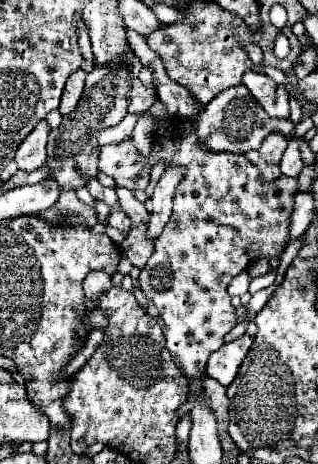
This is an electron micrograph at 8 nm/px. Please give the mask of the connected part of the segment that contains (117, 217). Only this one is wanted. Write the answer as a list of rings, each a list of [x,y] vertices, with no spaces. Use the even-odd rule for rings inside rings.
[[[116,208],[110,214],[110,226],[114,226],[116,230],[120,230],[124,236],[128,236],[128,232],[130,232],[130,218],[122,212],[122,208]]]

